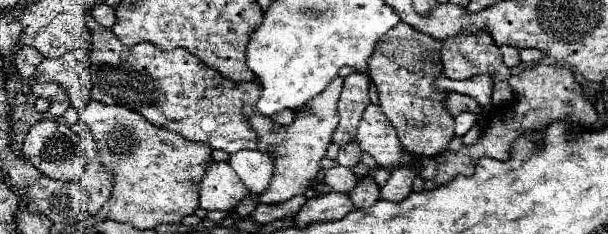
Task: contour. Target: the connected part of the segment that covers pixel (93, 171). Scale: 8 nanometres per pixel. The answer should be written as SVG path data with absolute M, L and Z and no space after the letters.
M89 160L81 178L79 178L79 184L87 190L89 194L89 212L91 214L97 214L99 208L109 200L111 196L111 184L113 184L113 178L111 178L111 172L105 170L101 166L101 162L97 160Z

